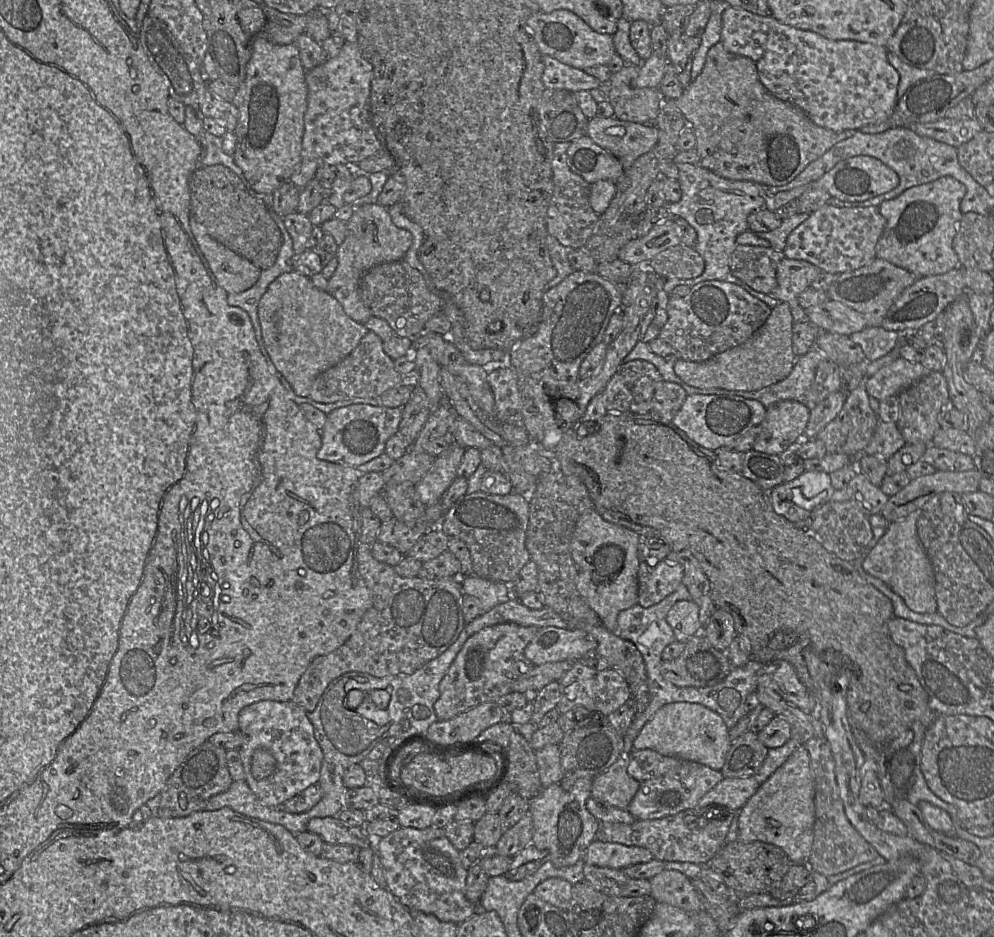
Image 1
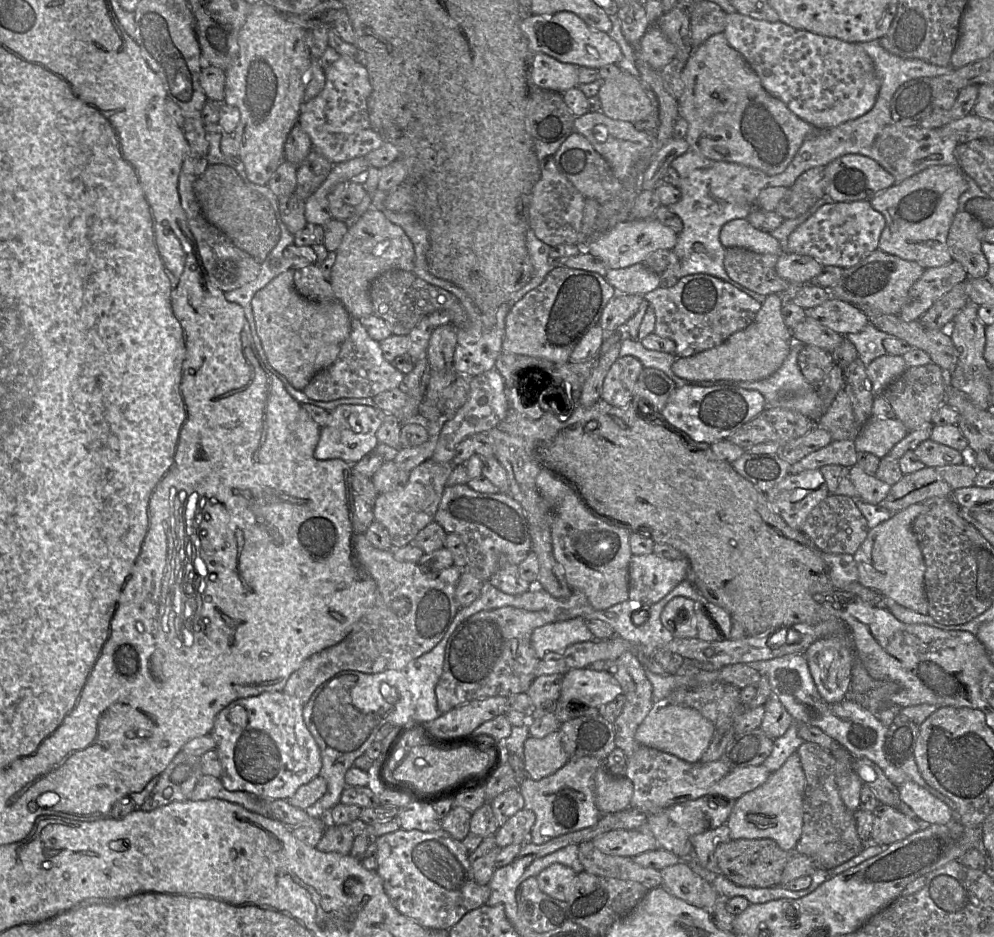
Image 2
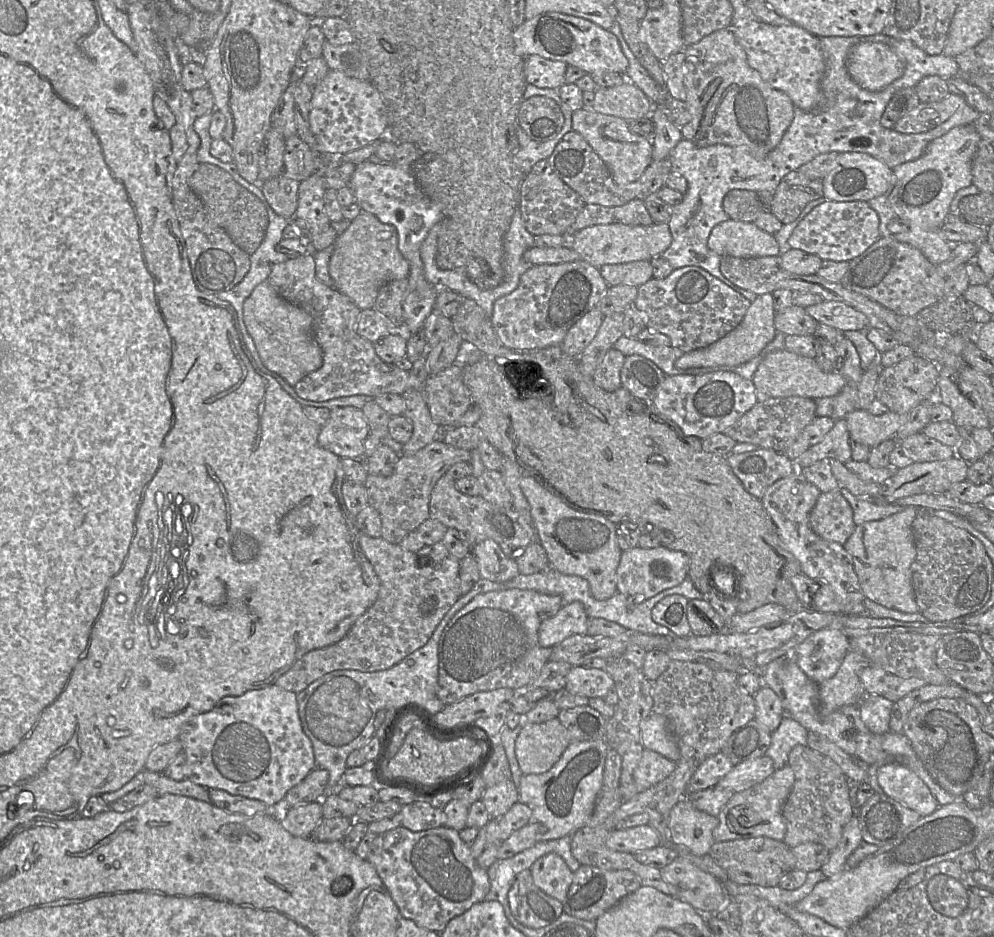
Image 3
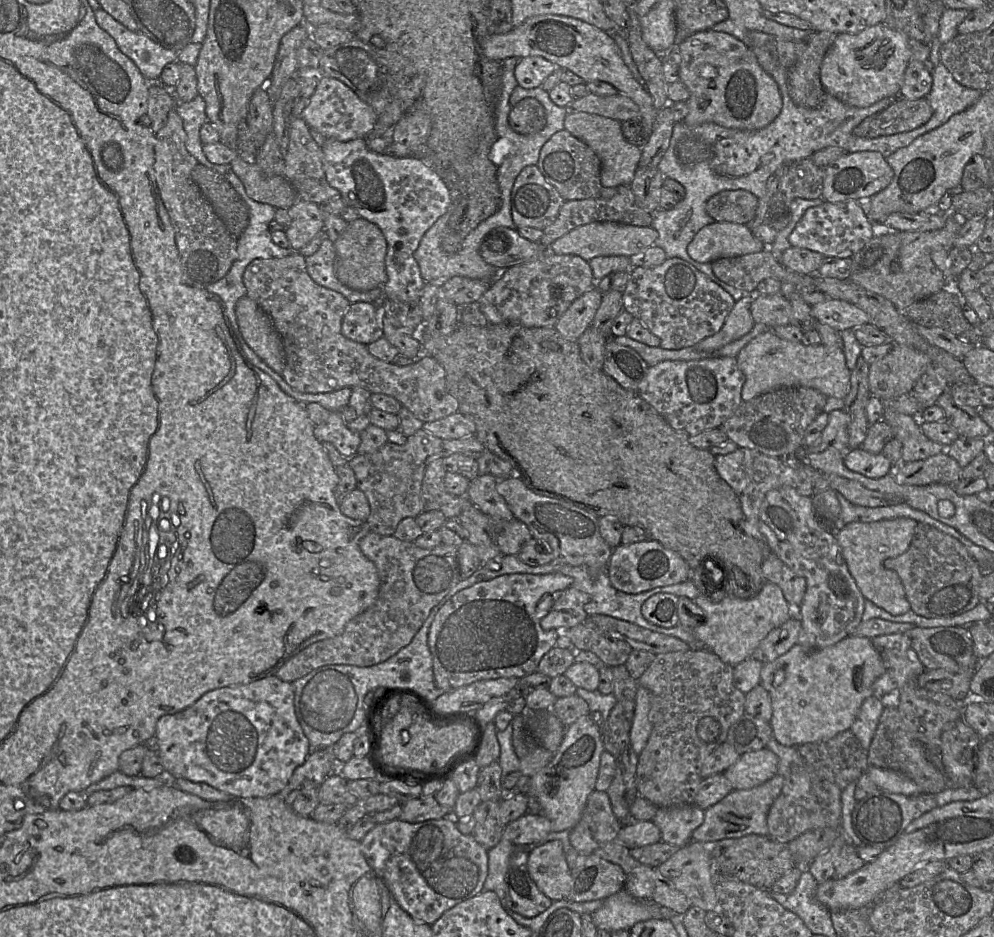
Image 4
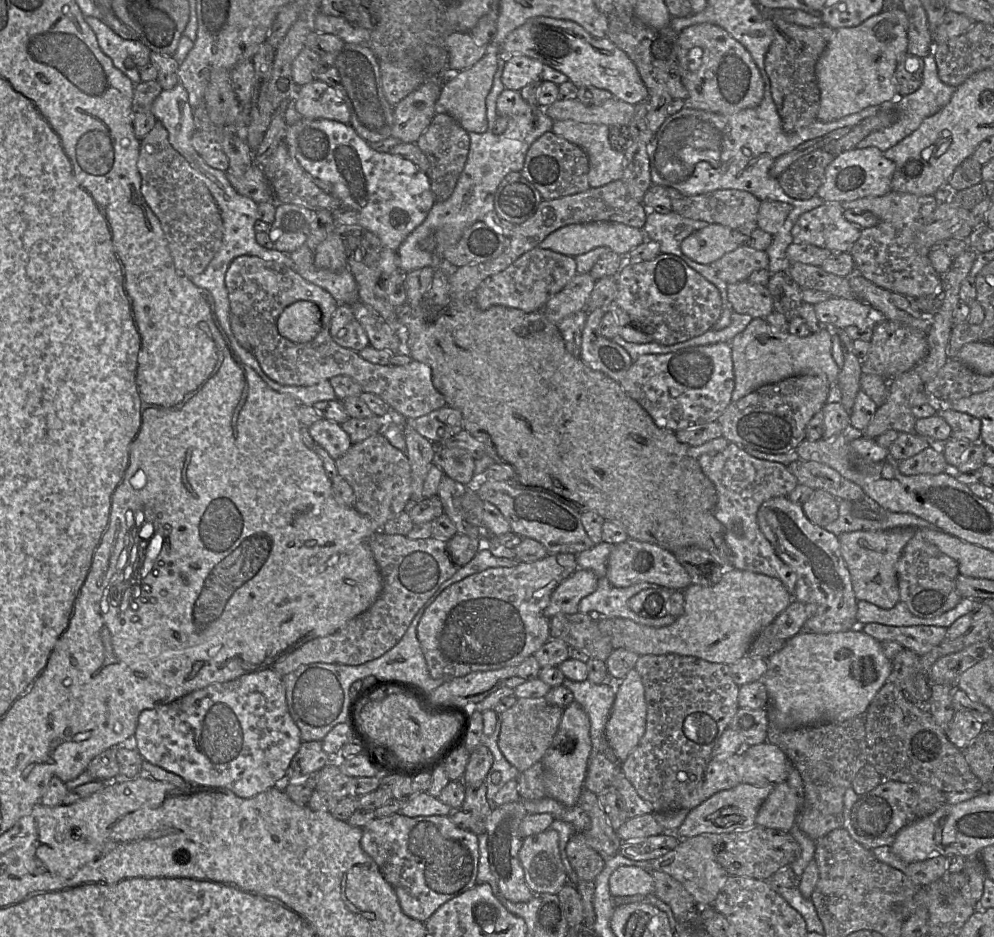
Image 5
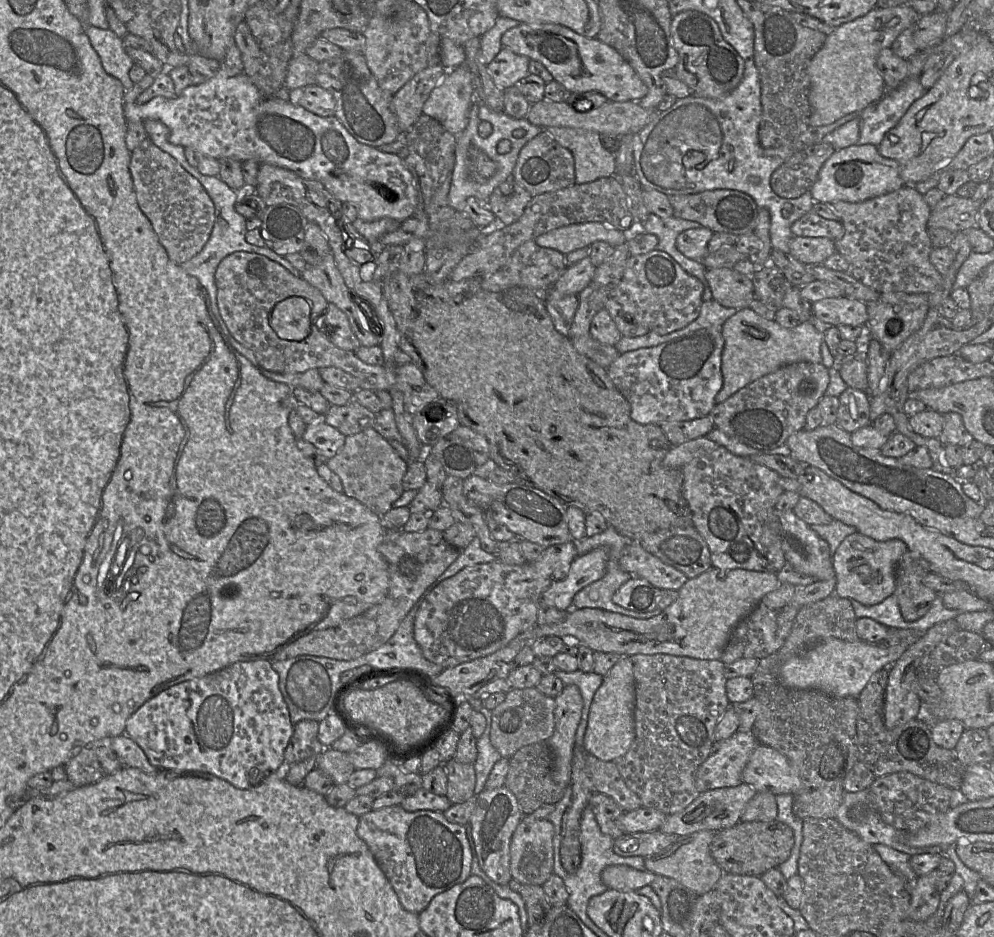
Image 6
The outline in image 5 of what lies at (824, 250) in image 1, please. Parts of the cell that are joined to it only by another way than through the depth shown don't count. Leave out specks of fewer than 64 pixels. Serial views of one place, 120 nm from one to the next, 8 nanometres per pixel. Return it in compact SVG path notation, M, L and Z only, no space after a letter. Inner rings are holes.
M827 202L803 213L793 225L791 235L796 243L849 253L862 229L845 219L841 202Z

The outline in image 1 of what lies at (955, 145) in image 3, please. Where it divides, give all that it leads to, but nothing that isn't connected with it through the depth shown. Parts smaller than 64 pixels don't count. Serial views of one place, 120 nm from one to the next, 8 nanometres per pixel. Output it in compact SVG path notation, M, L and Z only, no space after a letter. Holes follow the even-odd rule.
M951 176L905 190L898 197L879 205L886 226L877 243L876 256L919 277L945 274L960 266L953 240L963 216L961 202L966 186Z

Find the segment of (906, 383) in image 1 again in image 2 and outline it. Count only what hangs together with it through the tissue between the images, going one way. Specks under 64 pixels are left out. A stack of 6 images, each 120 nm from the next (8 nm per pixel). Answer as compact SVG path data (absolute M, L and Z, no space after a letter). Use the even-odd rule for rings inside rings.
M885 354L867 365L867 376L872 385L873 396L881 395L884 389L899 377L909 366L899 355Z

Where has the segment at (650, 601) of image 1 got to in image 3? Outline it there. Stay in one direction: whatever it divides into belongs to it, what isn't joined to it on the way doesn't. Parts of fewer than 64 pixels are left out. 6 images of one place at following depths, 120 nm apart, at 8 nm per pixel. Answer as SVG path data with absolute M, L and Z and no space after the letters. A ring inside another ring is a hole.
M660 545L656 548L635 547L622 551L616 571L617 592L634 599L639 604L658 593L678 586L688 576L689 557L682 551L675 551Z

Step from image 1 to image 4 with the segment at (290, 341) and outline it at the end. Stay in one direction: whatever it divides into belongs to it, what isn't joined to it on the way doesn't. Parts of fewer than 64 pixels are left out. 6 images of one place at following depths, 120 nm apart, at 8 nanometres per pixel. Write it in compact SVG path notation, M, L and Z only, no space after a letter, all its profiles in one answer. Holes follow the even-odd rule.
M246 295L238 300L235 311L247 345L269 368L281 375L285 367L285 352L270 317Z

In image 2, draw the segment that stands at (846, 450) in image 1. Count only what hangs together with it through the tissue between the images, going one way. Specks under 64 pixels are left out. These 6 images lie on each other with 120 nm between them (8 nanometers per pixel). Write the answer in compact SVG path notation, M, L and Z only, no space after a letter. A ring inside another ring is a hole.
M857 358L843 370L843 388L837 394L832 404L816 422L820 428L829 432L833 441L854 441L862 427L873 415L872 406L875 397L872 393L872 385L867 376L866 369L867 366L864 365L860 358Z

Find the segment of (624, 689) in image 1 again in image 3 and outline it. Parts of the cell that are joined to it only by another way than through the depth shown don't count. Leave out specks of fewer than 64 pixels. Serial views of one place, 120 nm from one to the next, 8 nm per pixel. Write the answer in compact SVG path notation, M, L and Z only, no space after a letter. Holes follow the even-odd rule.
M573 666L566 676L565 688L572 694L586 698L602 698L615 687L611 676L602 669Z

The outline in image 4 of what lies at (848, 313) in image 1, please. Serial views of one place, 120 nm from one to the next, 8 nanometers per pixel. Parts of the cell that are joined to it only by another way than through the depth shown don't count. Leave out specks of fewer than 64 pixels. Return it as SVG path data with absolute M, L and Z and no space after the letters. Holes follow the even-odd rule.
M826 299L811 306L811 311L817 323L826 324L837 331L854 330L869 323L866 312L842 300Z

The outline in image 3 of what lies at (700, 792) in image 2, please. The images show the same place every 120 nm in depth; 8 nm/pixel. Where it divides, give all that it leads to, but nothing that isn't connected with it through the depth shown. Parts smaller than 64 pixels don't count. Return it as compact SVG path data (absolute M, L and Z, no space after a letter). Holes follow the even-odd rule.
M644 749L633 777L638 792L647 790L668 777L677 766L677 762L663 755ZM718 752L703 761L686 785L686 796L717 785L734 767L731 760Z

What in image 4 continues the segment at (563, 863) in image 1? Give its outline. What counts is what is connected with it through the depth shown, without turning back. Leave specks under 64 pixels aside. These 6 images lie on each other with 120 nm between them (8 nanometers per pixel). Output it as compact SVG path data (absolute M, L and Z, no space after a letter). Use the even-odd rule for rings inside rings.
M591 714L578 718L566 727L559 749L553 754L551 761L528 781L528 795L535 798L541 806L542 815L549 819L551 832L573 829L579 822L589 795L595 790L598 776L600 756L604 751L601 732Z

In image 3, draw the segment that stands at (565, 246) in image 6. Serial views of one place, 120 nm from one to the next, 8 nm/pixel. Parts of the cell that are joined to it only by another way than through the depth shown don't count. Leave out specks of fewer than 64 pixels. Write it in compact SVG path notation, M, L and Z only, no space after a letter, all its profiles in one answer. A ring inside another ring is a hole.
M654 223L651 226L605 224L581 229L569 238L565 246L569 246L576 251L581 261L588 262L599 269L607 264L651 260L667 250L671 242L672 235L668 223Z

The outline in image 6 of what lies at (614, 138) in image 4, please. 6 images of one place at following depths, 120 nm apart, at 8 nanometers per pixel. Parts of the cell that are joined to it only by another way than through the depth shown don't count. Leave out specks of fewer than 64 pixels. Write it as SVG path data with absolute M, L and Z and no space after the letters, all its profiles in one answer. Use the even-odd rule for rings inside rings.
M548 127L544 131L571 151L575 161L576 184L616 175L616 156L602 146L597 132L570 127Z

